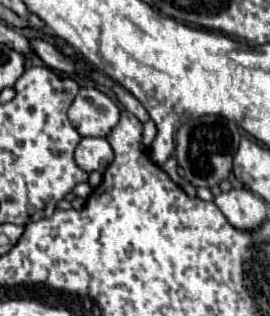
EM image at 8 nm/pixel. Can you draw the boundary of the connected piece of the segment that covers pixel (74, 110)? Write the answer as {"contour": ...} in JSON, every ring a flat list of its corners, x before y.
{"contour":[[85,86,69,108,69,120,81,136,107,136,119,122,119,108,99,88]]}

